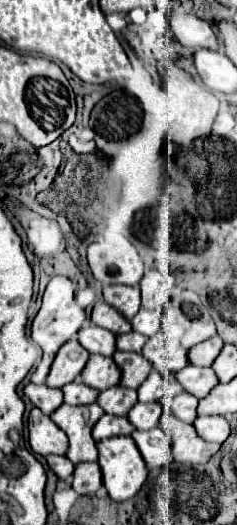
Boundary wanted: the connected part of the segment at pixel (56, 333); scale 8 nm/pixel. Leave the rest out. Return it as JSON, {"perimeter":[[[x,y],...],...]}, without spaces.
{"perimeter":[[[54,276],[50,280],[50,284],[46,286],[46,290],[44,290],[42,308],[40,308],[40,312],[36,314],[36,318],[32,322],[32,340],[38,342],[38,346],[44,352],[42,354],[42,362],[38,364],[38,368],[32,374],[32,382],[34,384],[44,384],[60,346],[66,344],[70,338],[74,338],[78,334],[78,330],[82,328],[84,318],[86,318],[84,310],[74,302],[74,284],[66,276]]]}

